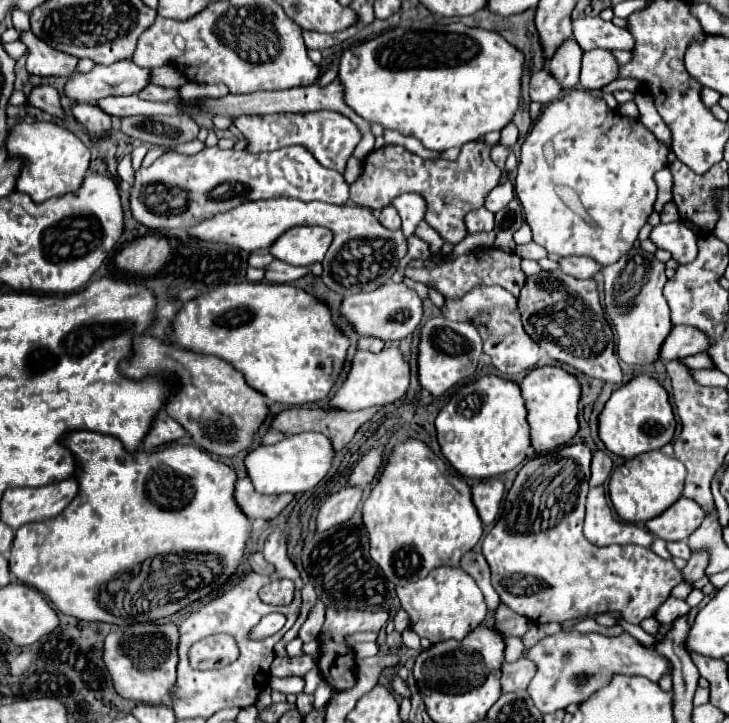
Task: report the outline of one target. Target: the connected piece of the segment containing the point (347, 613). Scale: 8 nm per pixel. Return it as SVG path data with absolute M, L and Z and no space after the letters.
M327 608L325 614L325 624L321 630L321 656L317 658L317 666L321 670L323 680L329 682L335 690L349 690L355 684L355 654L351 648L345 644L345 636L353 632L369 632L369 630L381 630L389 620L387 610L377 610L377 612L365 612L365 610L337 610L337 608Z

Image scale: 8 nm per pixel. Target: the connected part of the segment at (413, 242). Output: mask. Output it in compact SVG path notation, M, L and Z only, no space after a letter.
M412 235L408 238L408 252L406 256L398 262L397 272L403 274L405 268L415 259L421 259L425 261L431 256L429 252L429 245L423 242L420 238Z

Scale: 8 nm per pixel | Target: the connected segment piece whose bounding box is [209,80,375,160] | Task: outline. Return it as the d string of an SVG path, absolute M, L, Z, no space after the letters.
M335 80L329 86L321 88L319 84L311 86L301 86L301 88L289 88L289 90L279 90L279 92L253 92L253 94L227 94L225 98L219 100L209 100L209 110L213 114L223 114L223 116L237 116L237 114L273 114L273 112L313 112L313 110L335 110L339 114L345 114L357 128L361 130L361 142L357 144L355 158L365 160L365 154L373 150L375 146L375 136L371 132L371 124L365 122L361 116L357 116L345 102L343 102L343 88Z

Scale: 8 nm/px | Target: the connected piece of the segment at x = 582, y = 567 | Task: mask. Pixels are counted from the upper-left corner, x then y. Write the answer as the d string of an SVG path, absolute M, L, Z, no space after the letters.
M571 444L571 446L563 446L563 448L557 448L557 450L551 450L551 452L545 452L545 454L539 454L537 458L531 458L527 460L527 464L521 466L521 470L517 472L517 478L503 502L503 512L497 520L497 524L493 526L493 530L485 536L483 540L483 554L491 566L491 574L493 574L493 588L495 592L499 594L501 602L507 604L513 612L521 614L521 616L527 616L529 620L539 620L543 618L543 622L565 622L565 620L571 620L571 618L585 618L585 616L595 616L595 614L601 614L601 612L623 612L625 604L627 604L627 622L631 624L640 624L641 620L645 618L651 618L657 610L657 606L661 606L671 590L681 582L681 572L675 568L675 564L671 560L663 560L659 558L653 550L649 548L641 548L641 546L595 546L591 544L585 536L583 536L583 514L585 514L585 498L587 498L587 488L589 488L589 464L591 464L591 450L585 446L585 444Z

